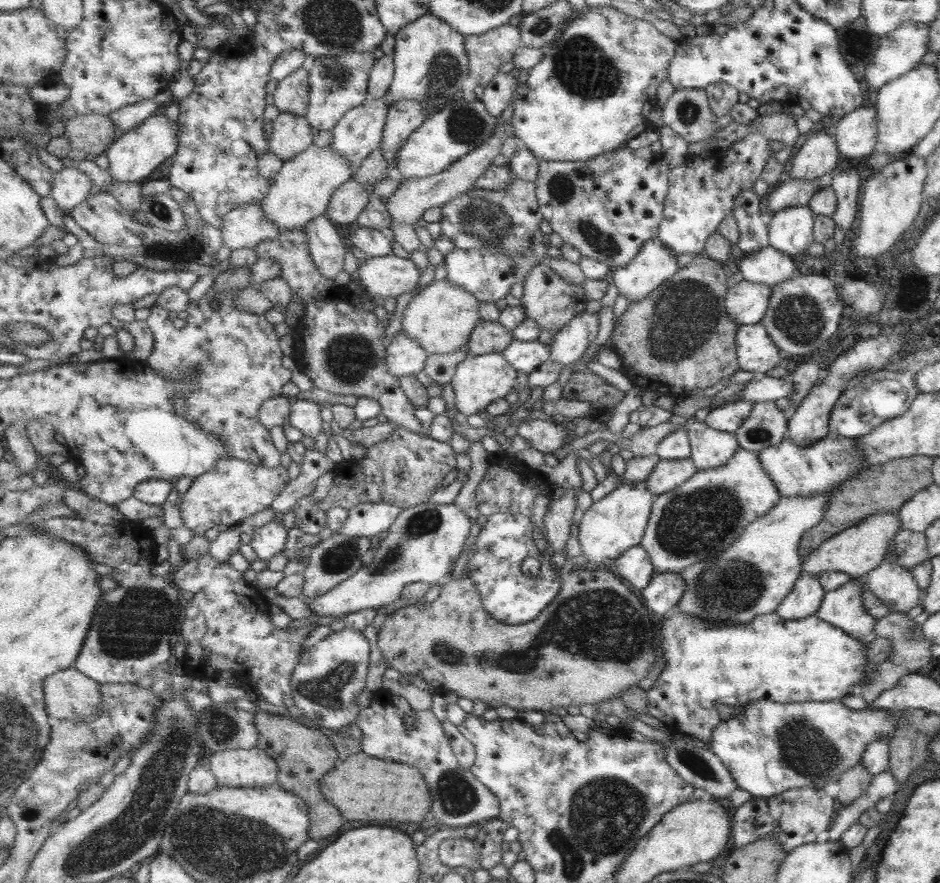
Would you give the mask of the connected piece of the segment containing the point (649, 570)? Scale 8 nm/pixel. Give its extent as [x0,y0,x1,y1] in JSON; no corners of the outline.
[616,545,658,592]

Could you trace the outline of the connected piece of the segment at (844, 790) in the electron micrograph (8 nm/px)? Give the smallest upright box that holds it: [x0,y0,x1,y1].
[836,762,873,804]

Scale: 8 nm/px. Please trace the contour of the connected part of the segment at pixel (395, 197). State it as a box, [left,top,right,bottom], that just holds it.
[387,120,518,224]

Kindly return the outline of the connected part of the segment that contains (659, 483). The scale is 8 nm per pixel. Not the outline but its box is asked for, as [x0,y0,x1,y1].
[649,458,699,496]

